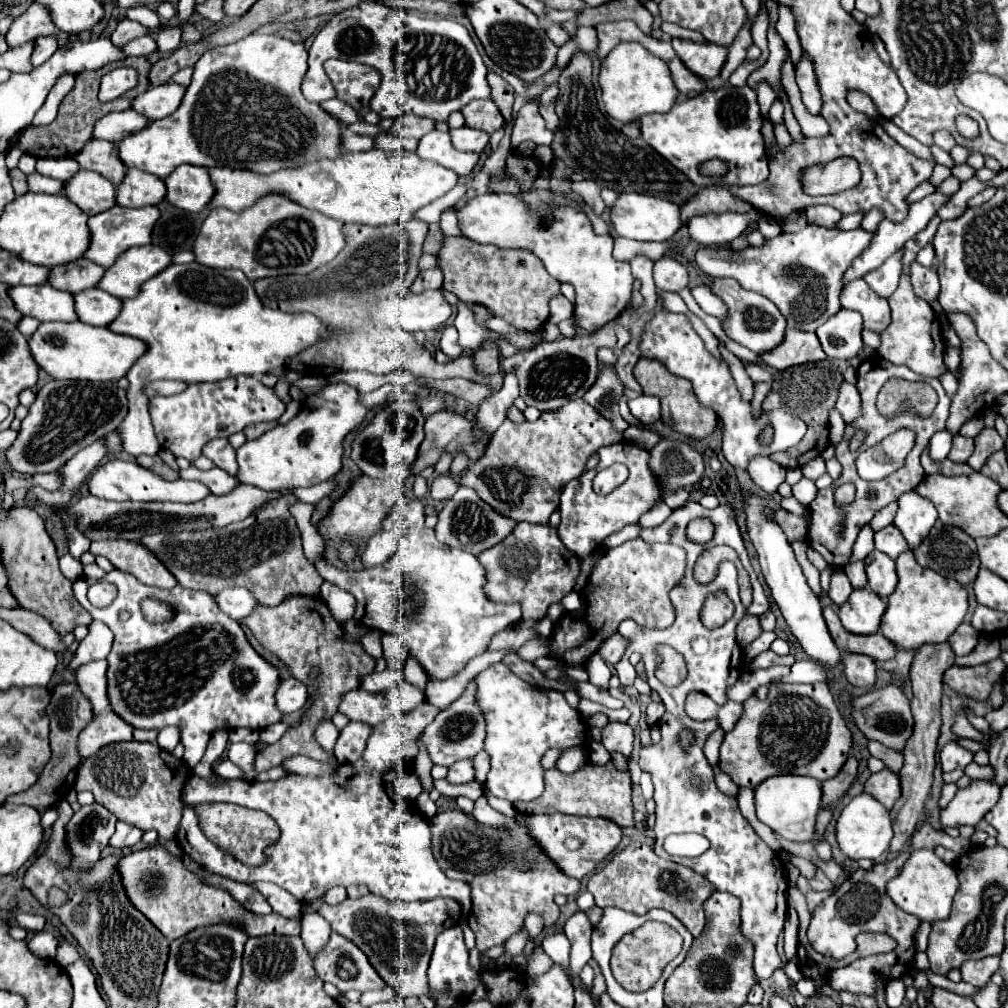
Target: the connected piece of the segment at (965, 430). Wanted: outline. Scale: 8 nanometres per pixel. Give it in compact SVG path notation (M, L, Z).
M973 417L973 419L969 419L963 427L961 427L961 435L965 435L965 437L977 437L977 433L981 431L985 427L985 423L983 423L983 419L981 417Z

